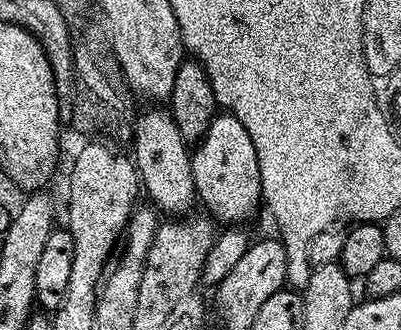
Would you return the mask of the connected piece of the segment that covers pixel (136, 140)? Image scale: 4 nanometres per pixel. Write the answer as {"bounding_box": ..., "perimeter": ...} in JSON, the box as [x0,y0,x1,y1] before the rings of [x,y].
{"bounding_box":[132,109,196,215],"perimeter":[[[169,109],[146,110],[143,114],[141,111],[135,117],[132,148],[134,167],[138,169],[138,180],[144,194],[151,198],[149,201],[163,215],[185,215],[193,207],[190,205],[195,205],[196,202],[190,163],[192,150],[180,136],[180,128],[176,128],[176,120],[172,120]]]}

